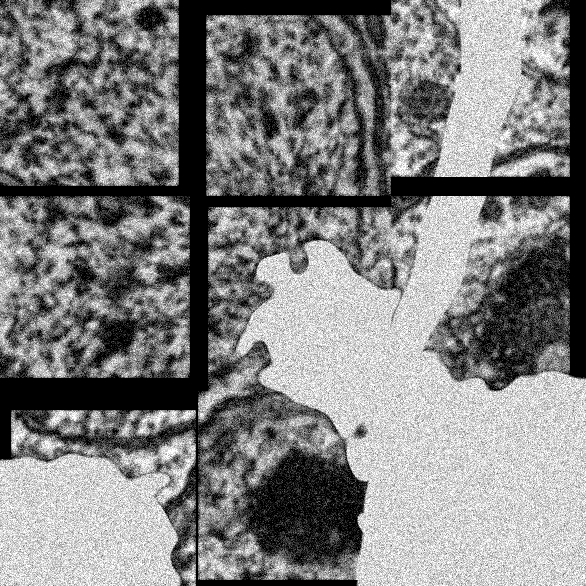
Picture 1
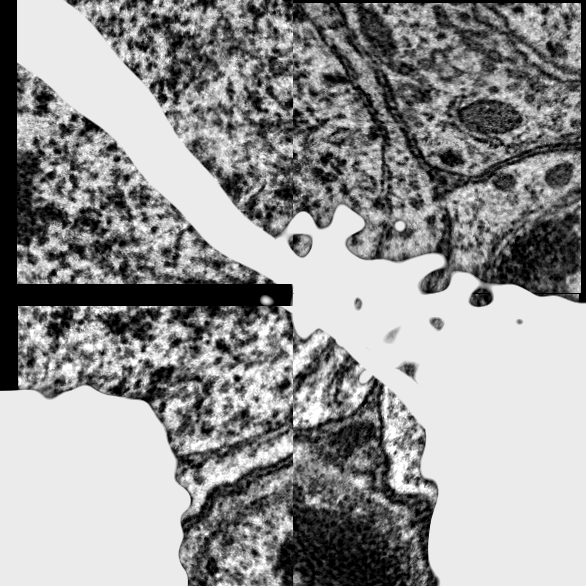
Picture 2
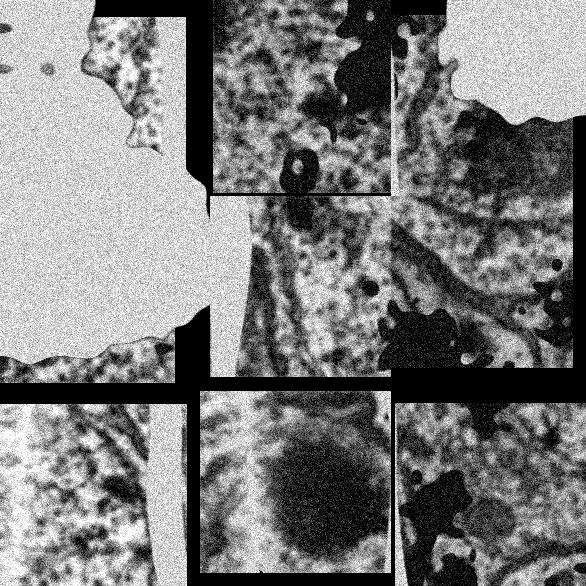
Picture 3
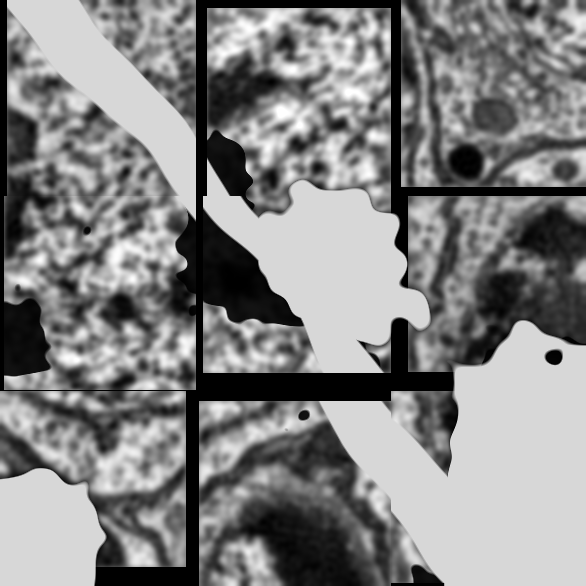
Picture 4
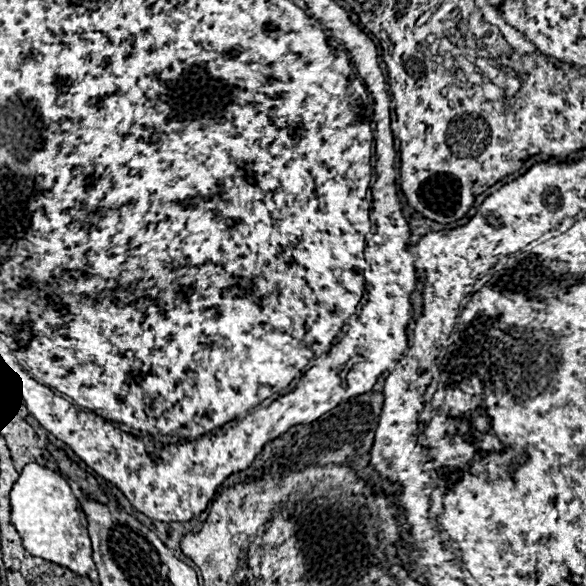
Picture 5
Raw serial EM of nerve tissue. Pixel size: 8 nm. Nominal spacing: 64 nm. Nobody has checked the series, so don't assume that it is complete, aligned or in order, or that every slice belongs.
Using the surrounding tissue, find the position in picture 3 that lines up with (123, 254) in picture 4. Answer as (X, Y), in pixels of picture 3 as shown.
(342, 49)

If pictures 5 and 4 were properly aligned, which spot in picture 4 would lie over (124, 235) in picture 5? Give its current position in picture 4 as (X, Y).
(114, 250)

